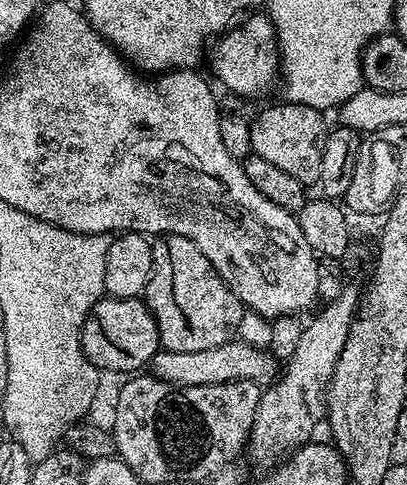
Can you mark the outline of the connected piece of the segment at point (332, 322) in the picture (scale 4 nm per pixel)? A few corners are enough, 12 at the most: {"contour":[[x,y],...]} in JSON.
{"contour":[[359,290],[332,298],[263,392],[248,457],[273,462],[315,436],[356,320]]}

